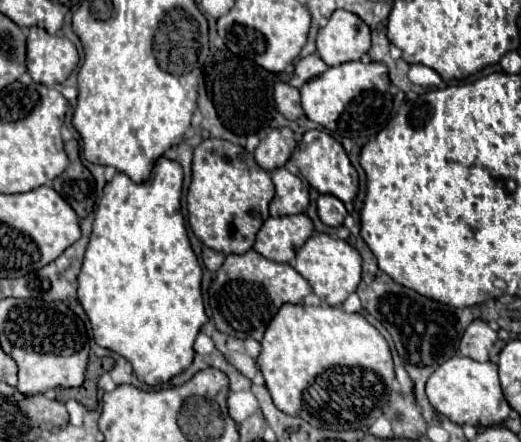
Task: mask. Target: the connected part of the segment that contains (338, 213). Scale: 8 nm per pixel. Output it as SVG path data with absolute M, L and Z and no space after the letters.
M320 195L318 197L318 215L324 225L338 227L344 223L344 217L348 215L344 203L336 199L334 195Z

